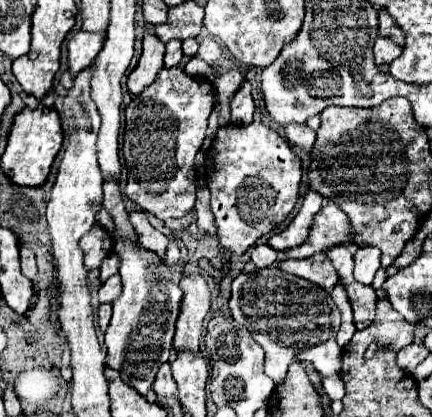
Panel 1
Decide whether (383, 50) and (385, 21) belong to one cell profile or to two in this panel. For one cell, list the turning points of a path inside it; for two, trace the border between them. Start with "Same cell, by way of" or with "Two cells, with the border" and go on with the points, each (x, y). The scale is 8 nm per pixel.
Two cells, with the border (379, 35), (386, 38), (390, 38), (390, 40), (393, 40), (398, 46), (403, 47)

